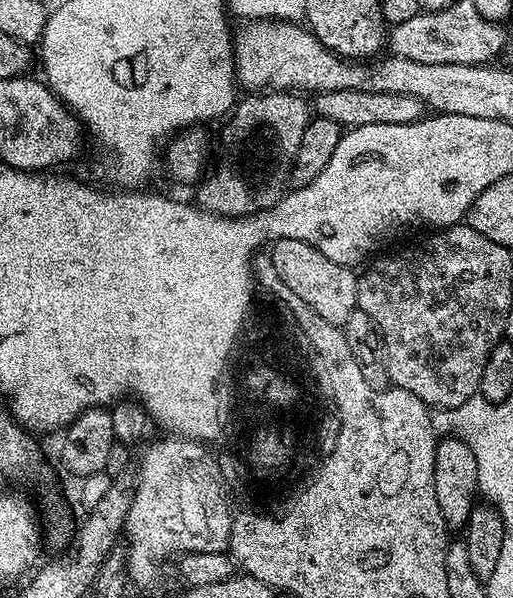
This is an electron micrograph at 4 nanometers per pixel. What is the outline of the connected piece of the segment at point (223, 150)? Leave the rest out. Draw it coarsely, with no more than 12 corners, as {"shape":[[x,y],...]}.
{"shape":[[301,95],[239,99],[196,203],[268,210],[312,119]]}

